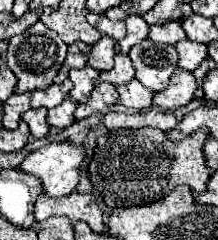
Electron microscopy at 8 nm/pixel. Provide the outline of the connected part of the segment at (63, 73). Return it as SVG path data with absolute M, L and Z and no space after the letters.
M80 41L72 43L72 45L68 47L68 55L66 55L66 61L64 61L62 69L60 69L58 75L54 77L54 83L62 83L64 79L68 79L68 71L70 71L72 67L82 69L82 67L86 65L86 61L88 61L88 53L90 53L90 45L80 43Z

